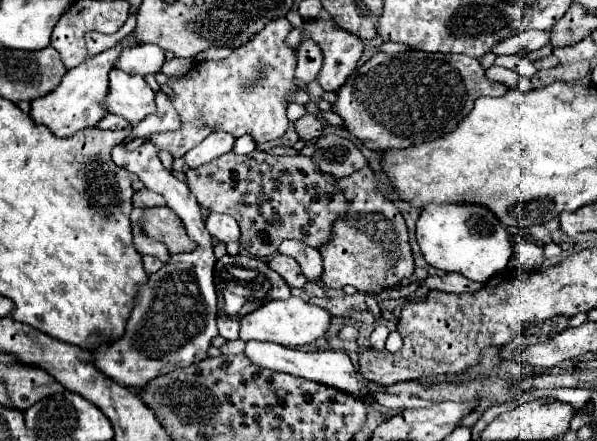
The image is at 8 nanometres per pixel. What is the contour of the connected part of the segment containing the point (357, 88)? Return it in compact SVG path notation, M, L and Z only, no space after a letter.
M421 50L405 54L379 52L363 62L339 88L333 112L341 116L345 130L369 150L403 150L453 132L477 98L501 96L505 92L505 84L487 80L479 60L465 54L429 54Z

